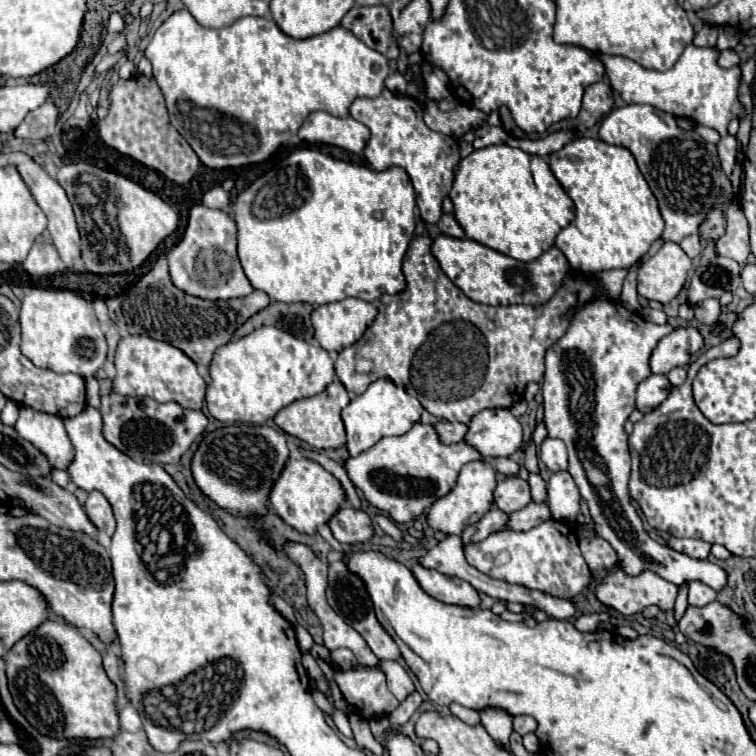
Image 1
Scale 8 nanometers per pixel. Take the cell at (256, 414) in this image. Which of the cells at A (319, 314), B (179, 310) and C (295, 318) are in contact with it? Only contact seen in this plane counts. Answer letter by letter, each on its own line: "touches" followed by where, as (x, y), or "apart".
A: touches (323, 348)
B: touches (216, 350)
C: touches (280, 328)

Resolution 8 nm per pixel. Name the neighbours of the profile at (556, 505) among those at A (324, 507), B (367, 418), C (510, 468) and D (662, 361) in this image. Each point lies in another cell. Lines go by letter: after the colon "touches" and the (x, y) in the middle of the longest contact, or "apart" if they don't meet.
A: apart
B: apart
C: apart
D: apart

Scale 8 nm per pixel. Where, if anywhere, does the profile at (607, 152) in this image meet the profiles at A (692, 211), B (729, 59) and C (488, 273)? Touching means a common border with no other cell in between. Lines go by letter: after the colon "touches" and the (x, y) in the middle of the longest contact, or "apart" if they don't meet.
A: touches (642, 176)
B: apart
C: touches (564, 256)

